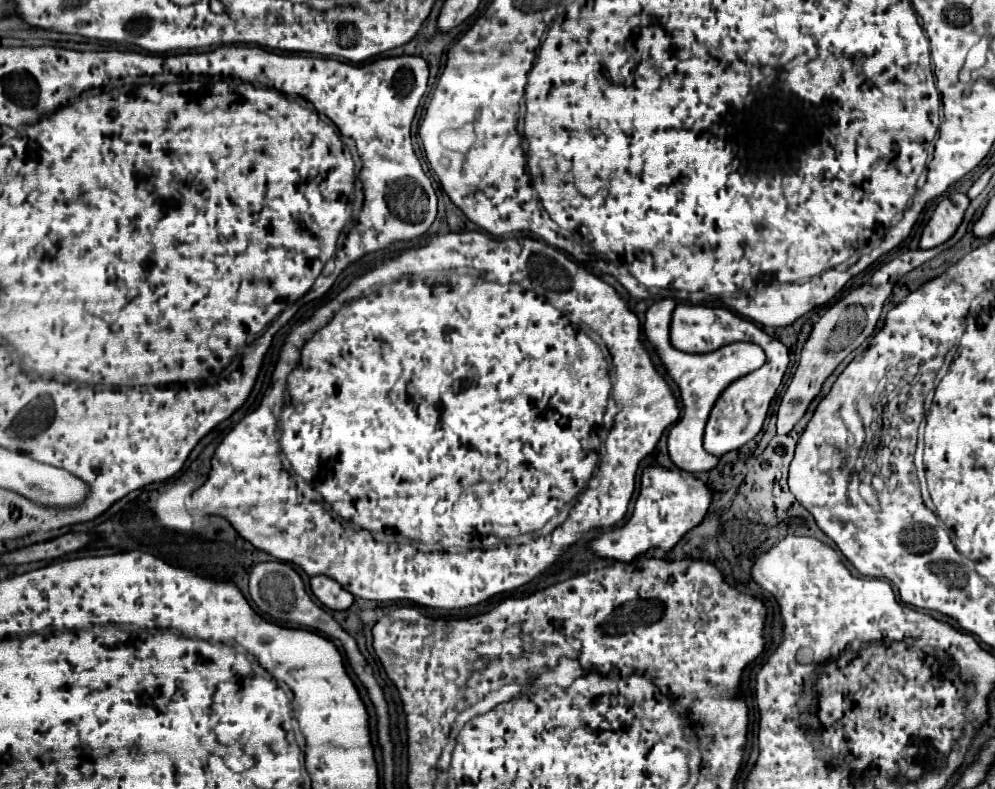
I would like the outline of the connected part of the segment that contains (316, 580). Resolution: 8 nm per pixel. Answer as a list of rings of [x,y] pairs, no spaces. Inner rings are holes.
[[[316,575],[310,579],[310,589],[312,593],[320,599],[320,603],[332,611],[344,611],[352,605],[352,595],[342,589],[340,583],[332,581],[330,577]]]

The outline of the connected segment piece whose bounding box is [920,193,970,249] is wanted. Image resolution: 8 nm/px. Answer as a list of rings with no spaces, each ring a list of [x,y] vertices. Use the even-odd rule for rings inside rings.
[[[954,193],[946,199],[942,199],[938,203],[934,215],[930,217],[928,225],[922,231],[920,249],[932,249],[932,247],[938,247],[944,241],[948,241],[960,227],[968,203],[970,203],[970,199],[964,193]]]

